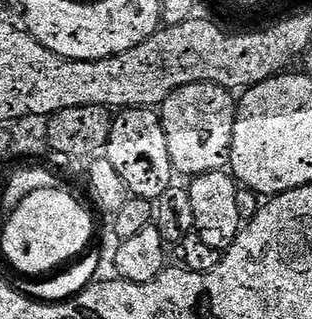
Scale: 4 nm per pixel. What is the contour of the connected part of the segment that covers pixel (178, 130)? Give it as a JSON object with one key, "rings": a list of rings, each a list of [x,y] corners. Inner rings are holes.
{"rings":[[[194,83],[177,89],[167,96],[161,105],[161,118],[165,129],[165,142],[169,145],[169,157],[172,168],[186,177],[204,175],[210,171],[224,170],[231,161],[231,146],[233,145],[233,125],[235,124],[235,109],[237,99],[228,88],[219,87],[216,83]]]}

